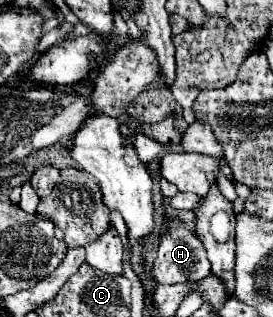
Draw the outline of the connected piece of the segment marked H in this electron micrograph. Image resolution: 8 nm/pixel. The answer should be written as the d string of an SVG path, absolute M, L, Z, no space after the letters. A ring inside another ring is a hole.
M168 223L168 229L160 237L152 275L158 283L168 285L200 281L210 275L204 245L196 235L192 235L192 231L180 227L180 223Z

